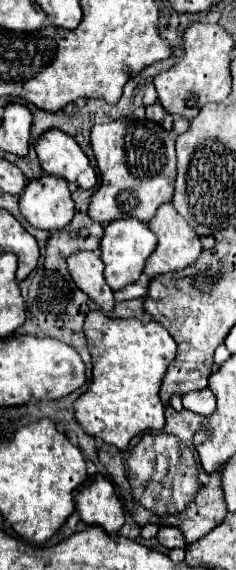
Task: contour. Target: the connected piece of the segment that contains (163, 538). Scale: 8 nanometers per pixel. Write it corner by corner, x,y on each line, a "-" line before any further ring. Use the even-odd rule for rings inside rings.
160,526
158,534
156,534
158,542
166,548
186,548
184,544
184,536
178,528
170,528
170,526

